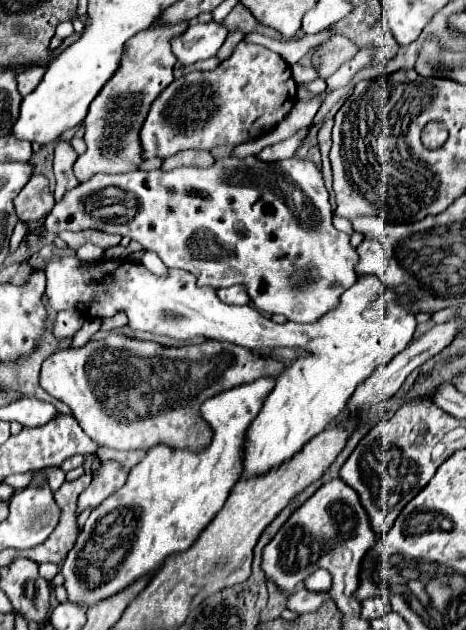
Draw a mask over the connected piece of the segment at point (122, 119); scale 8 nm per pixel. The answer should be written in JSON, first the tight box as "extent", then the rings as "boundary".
{"extent":[75,24,187,182],"boundary":[[[187,24],[177,26],[157,26],[135,34],[125,44],[125,54],[121,56],[121,66],[117,74],[109,78],[109,82],[101,88],[101,94],[91,102],[87,124],[85,124],[85,144],[87,150],[75,162],[75,176],[79,182],[89,180],[93,174],[125,174],[141,166],[143,150],[141,150],[141,126],[149,114],[149,106],[155,98],[173,82],[173,66],[175,56],[171,52],[169,40],[181,34]]]}

